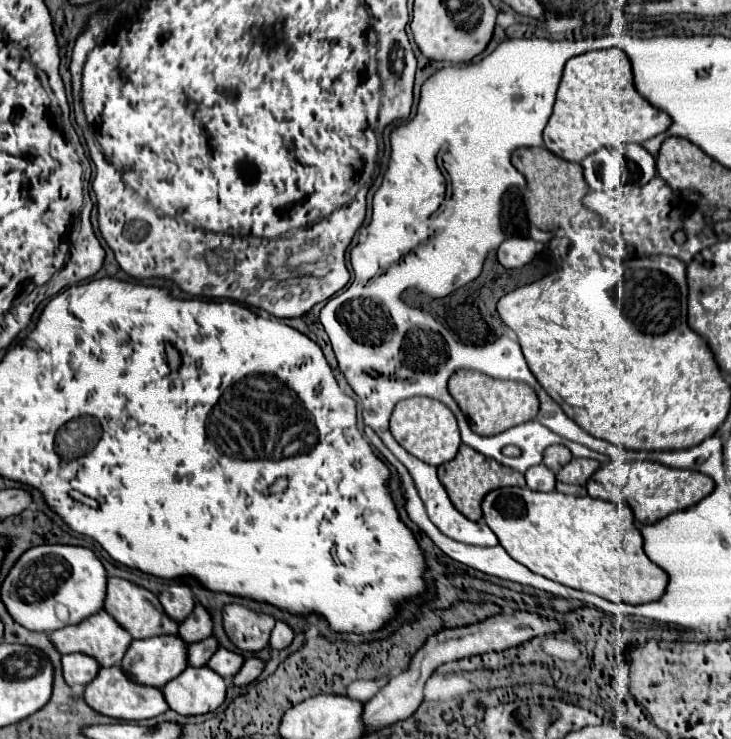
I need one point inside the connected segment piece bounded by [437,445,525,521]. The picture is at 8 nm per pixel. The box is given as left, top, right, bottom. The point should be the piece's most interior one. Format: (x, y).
(471, 476)

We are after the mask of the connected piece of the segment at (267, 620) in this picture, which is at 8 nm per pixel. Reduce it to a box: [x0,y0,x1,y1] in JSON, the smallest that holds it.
[223,603,273,653]

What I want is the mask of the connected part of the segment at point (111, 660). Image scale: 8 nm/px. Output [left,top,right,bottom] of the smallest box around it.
[49,613,131,667]

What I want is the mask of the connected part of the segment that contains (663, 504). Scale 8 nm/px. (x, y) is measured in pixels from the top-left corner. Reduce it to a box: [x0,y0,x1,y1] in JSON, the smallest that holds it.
[589,461,715,525]

